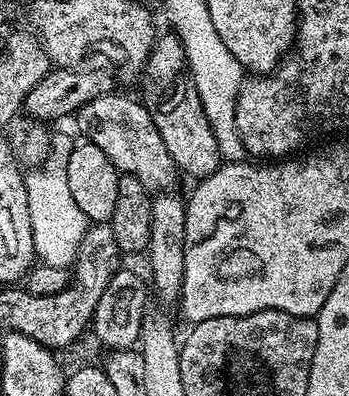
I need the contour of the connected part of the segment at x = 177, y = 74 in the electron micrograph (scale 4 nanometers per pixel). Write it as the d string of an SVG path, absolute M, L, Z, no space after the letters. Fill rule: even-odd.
M166 34L156 38L147 63L143 66L141 102L153 117L153 125L157 125L157 133L161 133L161 141L165 141L165 149L169 149L176 168L198 181L212 175L221 165L217 137L213 137L209 117L205 117L201 97L197 97L197 85L185 57L185 45L175 34Z

